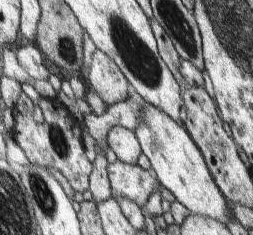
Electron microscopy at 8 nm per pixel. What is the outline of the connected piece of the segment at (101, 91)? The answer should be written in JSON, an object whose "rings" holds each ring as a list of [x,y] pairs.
{"rings":[[[99,49],[85,73],[90,88],[107,107],[127,101],[133,91],[117,62]]]}

